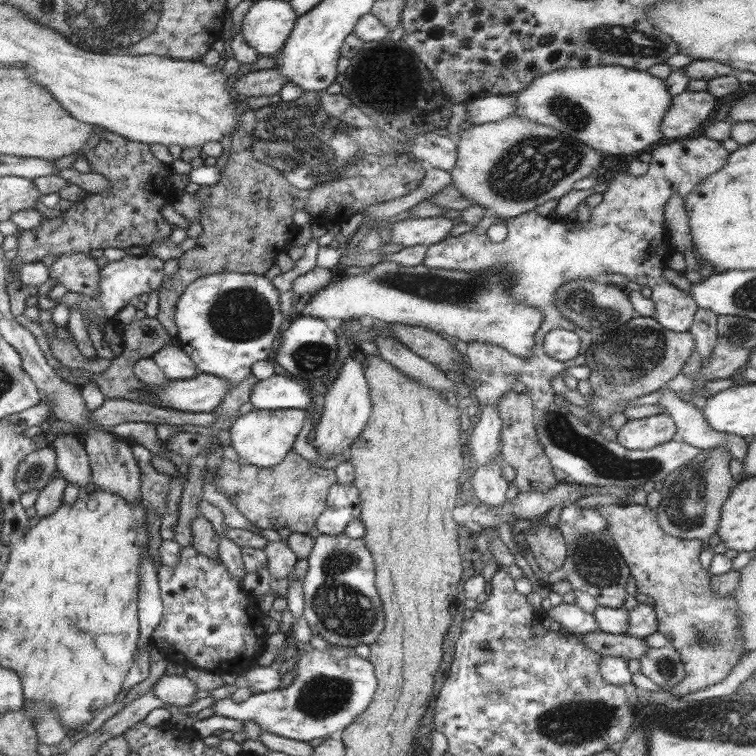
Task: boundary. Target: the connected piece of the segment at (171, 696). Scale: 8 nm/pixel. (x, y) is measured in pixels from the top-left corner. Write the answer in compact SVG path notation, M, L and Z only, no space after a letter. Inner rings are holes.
M180 670L172 676L164 672L152 687L155 698L178 709L197 699L197 688Z

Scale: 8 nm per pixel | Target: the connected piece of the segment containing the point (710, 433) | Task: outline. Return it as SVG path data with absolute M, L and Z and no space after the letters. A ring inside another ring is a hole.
M663 387L661 392L661 397L659 398L659 403L663 407L662 418L672 420L676 425L676 435L677 439L683 441L684 443L690 444L691 446L703 449L712 449L715 447L725 447L729 451L729 456L735 458L735 460L743 460L745 458L745 452L747 452L747 443L743 441L741 437L735 436L733 434L725 434L723 432L717 432L713 430L707 422L705 422L705 416L701 409L695 408L691 402L682 402L677 397L677 392Z

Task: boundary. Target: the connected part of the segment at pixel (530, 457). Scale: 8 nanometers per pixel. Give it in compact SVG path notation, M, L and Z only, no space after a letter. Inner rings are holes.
M517 391L503 392L502 398L496 407L501 421L501 434L499 434L500 454L515 472L511 486L515 486L518 492L543 492L551 490L558 482L553 476L553 468L549 463L549 458L545 455L535 427L535 408L532 400L525 394Z

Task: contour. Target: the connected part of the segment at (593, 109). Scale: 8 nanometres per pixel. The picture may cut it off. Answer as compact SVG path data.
M585 66L577 68L563 68L551 73L539 75L527 87L517 91L515 95L515 109L512 116L525 118L530 122L549 126L552 130L559 130L561 134L569 134L587 146L593 146L605 155L630 155L631 152L649 152L649 146L661 140L660 120L664 118L671 105L663 80L652 76L647 71L627 69L622 66Z

